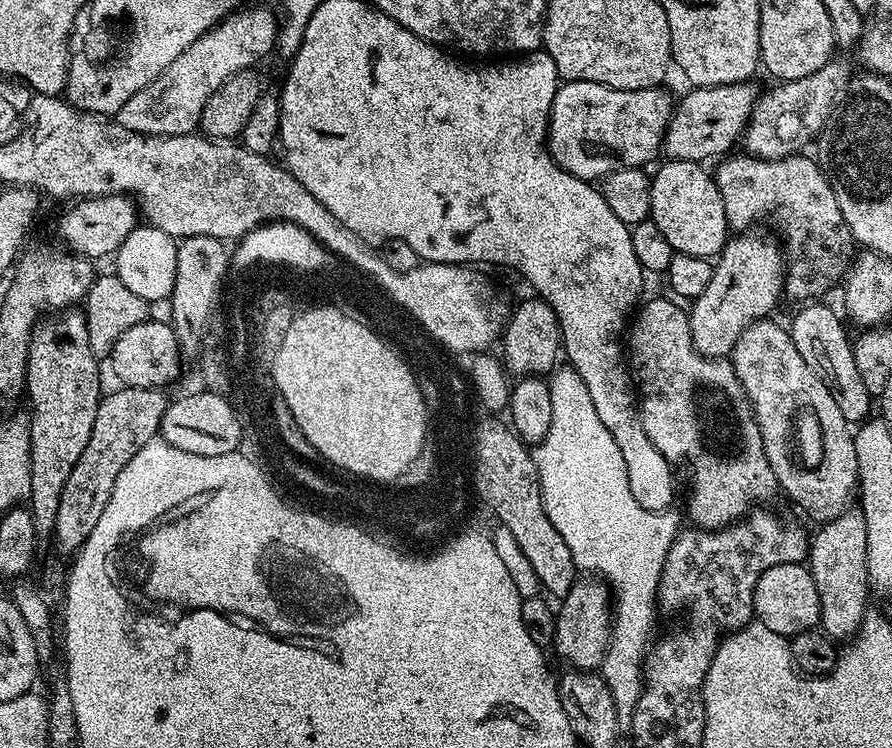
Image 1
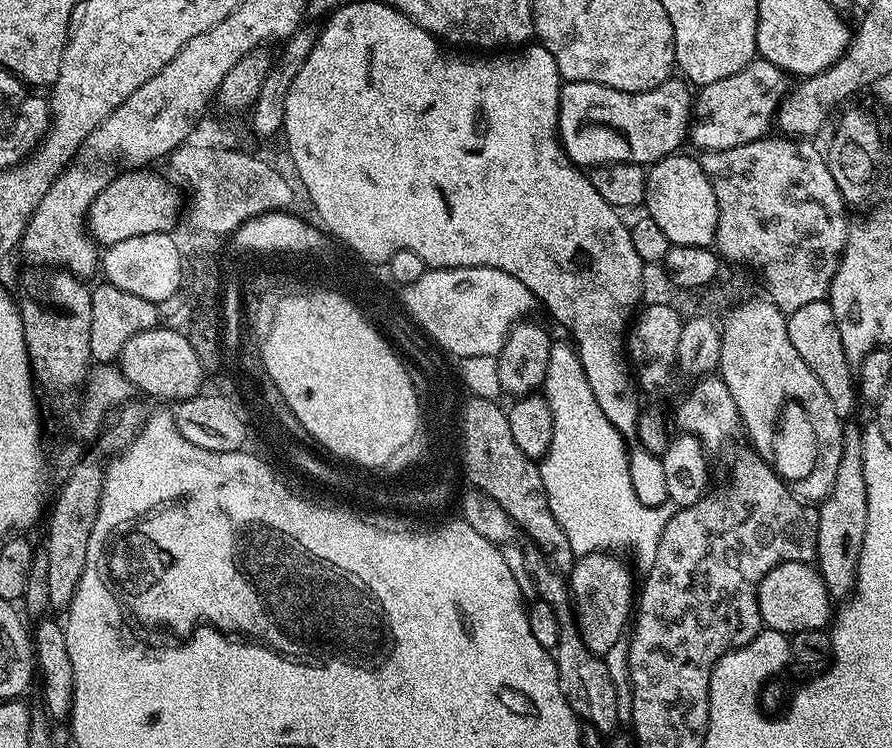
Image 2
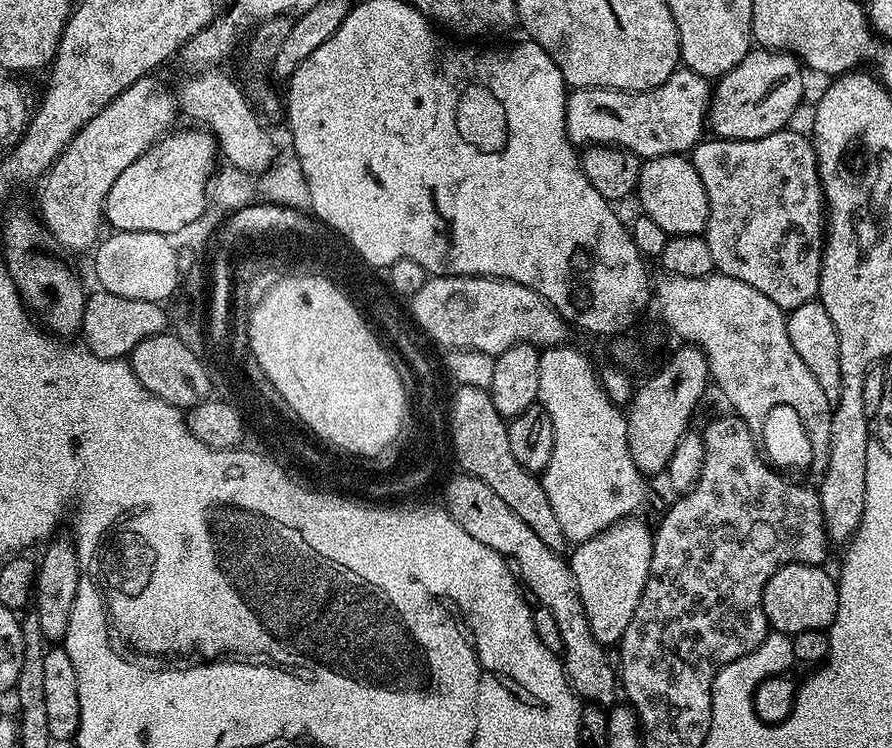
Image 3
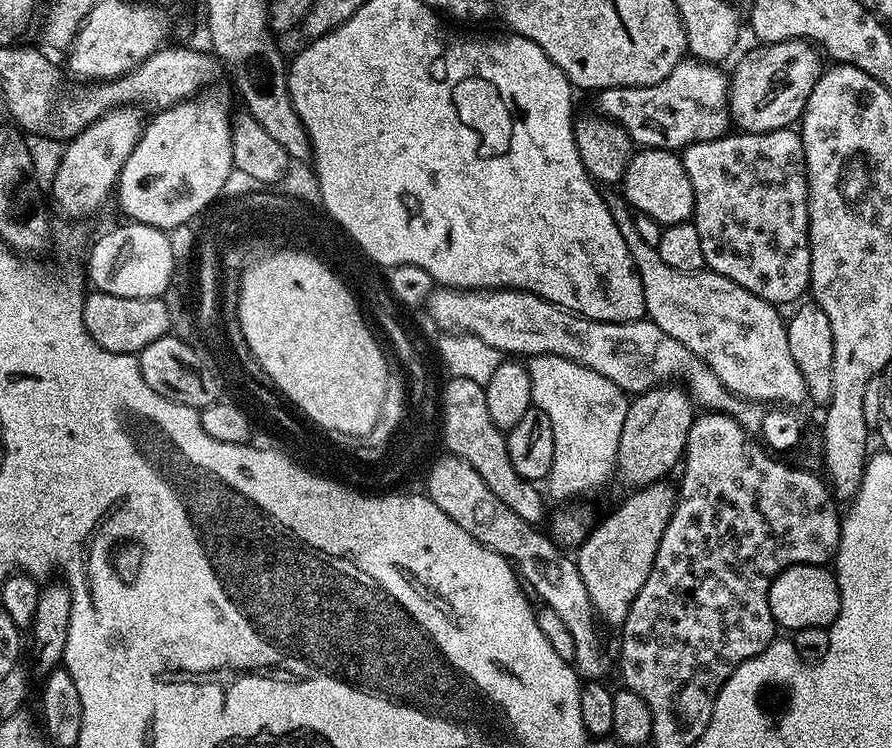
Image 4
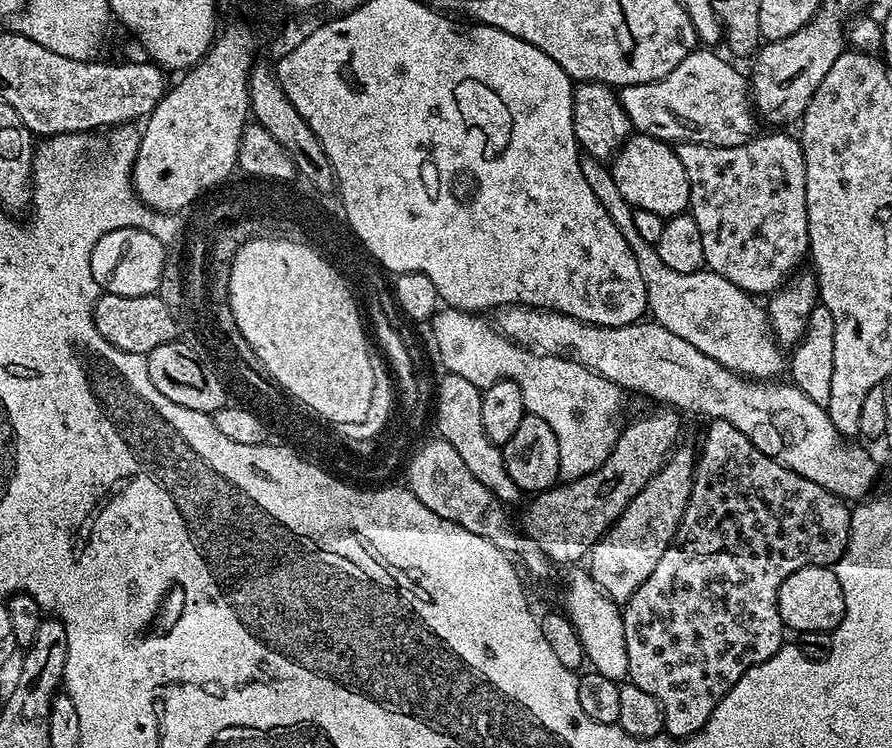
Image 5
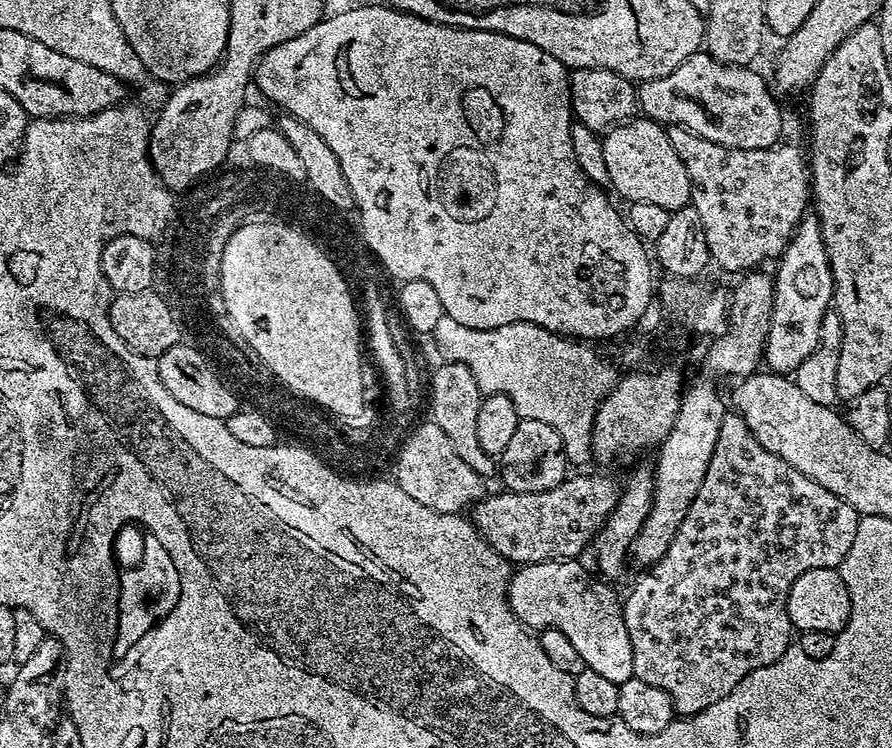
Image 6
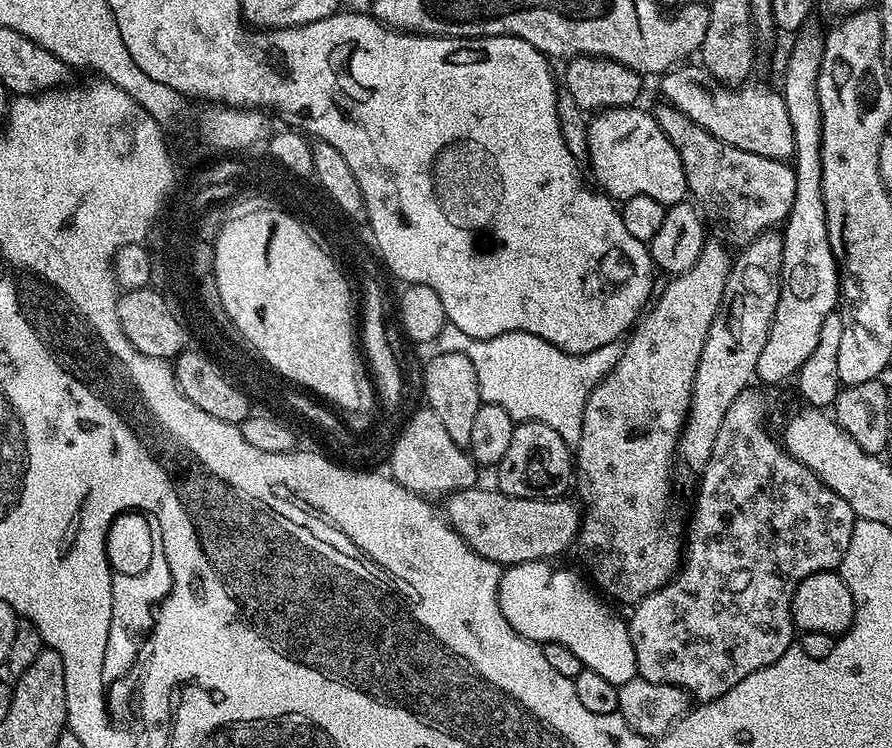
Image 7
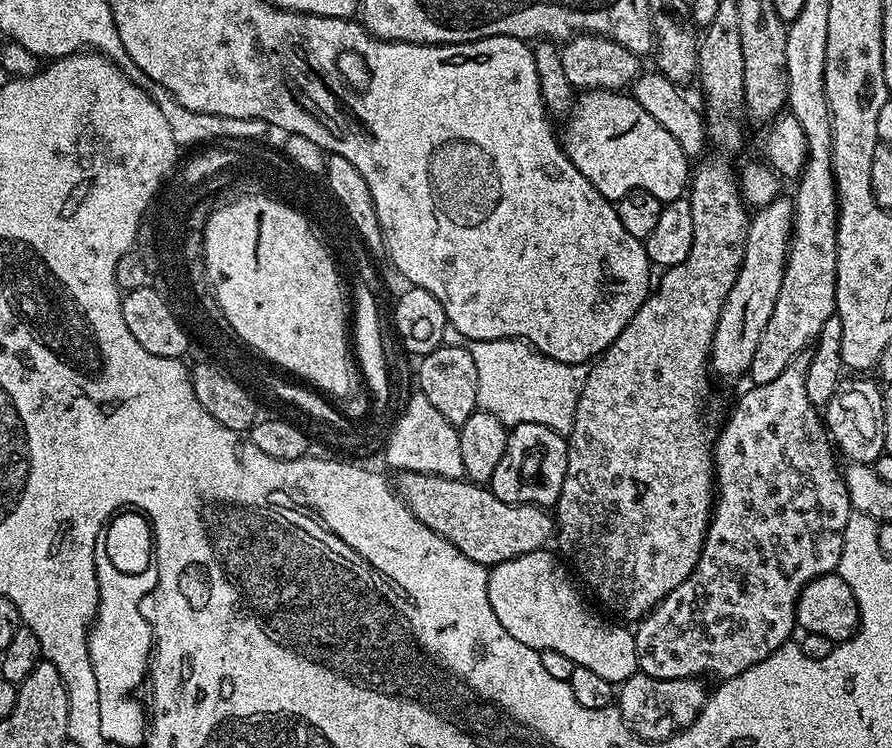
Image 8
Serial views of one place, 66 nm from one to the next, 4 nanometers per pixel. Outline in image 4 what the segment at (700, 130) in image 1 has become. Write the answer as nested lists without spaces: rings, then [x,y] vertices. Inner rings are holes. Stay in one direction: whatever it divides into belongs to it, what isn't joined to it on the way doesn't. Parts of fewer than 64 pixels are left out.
[[[787,40],[777,44],[765,44],[757,47],[757,52],[748,52],[730,72],[728,81],[728,115],[731,123],[736,124],[741,133],[773,132],[783,128],[792,128],[804,115],[804,107],[810,98],[810,90],[818,82],[822,71],[821,53],[815,44],[806,40]]]

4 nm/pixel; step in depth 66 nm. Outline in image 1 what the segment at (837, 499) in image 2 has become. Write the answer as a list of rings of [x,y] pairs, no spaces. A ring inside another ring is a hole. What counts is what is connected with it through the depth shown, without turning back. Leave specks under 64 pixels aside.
[[[849,506],[842,514],[823,521],[817,528],[820,529],[813,531],[810,536],[806,567],[818,590],[819,627],[833,642],[848,642],[860,631],[860,623],[869,611],[866,518],[859,507]]]

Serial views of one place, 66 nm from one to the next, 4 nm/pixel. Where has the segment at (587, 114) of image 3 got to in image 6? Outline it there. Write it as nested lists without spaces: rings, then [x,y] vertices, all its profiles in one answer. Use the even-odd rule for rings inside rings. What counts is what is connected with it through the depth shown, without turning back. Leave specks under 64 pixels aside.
[[[704,50],[695,52],[678,70],[639,85],[639,111],[655,124],[685,128],[718,146],[742,150],[774,148],[781,143],[780,135],[784,132],[781,101],[774,95],[769,81],[767,84],[754,69],[723,64]]]

